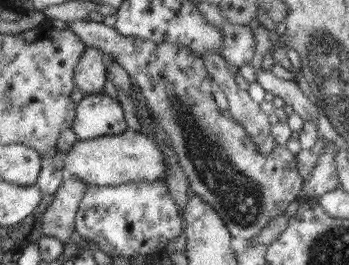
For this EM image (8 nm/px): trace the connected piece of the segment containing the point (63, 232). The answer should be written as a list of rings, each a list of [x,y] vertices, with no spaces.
[[[72,176],[63,179],[53,195],[52,204],[42,218],[42,232],[66,245],[75,231],[75,218],[86,184]]]

